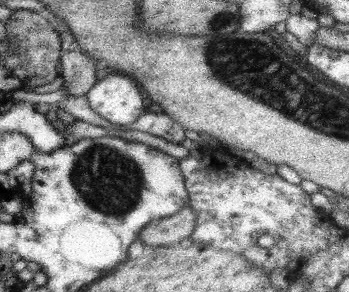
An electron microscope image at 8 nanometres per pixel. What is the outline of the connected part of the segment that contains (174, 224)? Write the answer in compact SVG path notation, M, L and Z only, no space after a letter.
M192 207L181 208L176 214L146 224L139 234L143 244L170 246L182 238L191 236L196 228L196 211Z

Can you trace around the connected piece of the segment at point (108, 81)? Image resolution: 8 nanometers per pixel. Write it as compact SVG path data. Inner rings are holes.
M108 74L97 80L86 98L94 112L119 126L136 122L148 104L139 84L124 74Z

